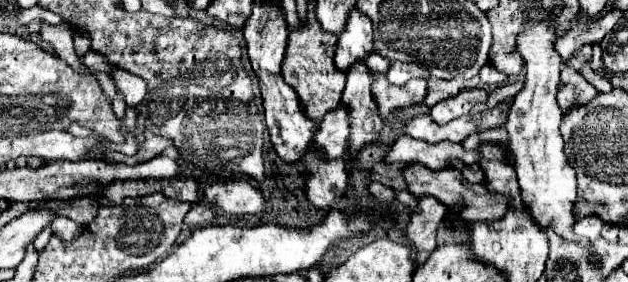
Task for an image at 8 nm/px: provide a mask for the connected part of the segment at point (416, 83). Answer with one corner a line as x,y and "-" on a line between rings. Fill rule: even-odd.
378,76
372,84
372,96
378,104
380,116
386,120
396,110
420,104
426,96
426,80
416,78
404,86
392,86
388,84
388,80
384,80
384,76

